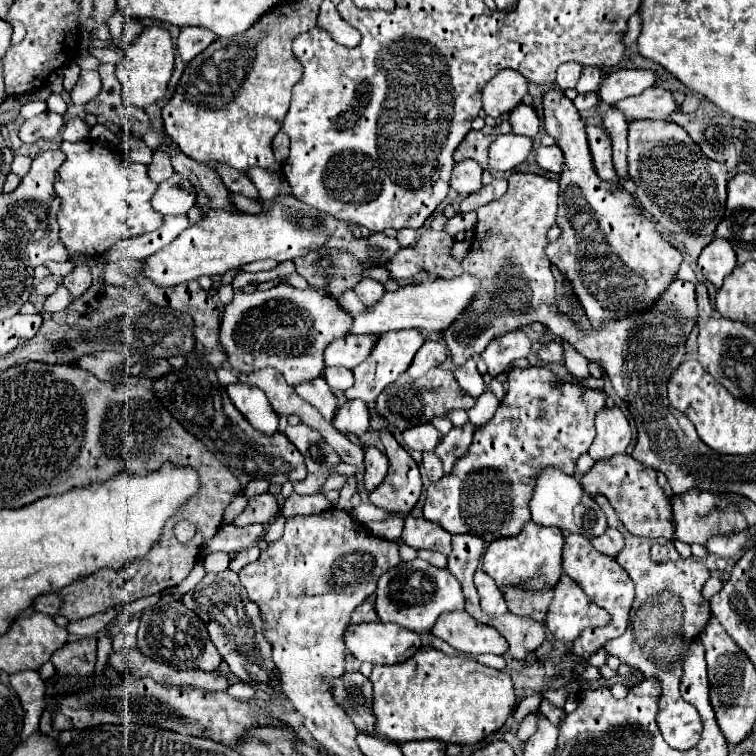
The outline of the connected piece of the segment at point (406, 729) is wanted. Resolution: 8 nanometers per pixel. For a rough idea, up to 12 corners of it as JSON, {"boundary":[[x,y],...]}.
{"boundary":[[420,648],[374,666],[376,732],[476,744],[516,706],[512,680]]}

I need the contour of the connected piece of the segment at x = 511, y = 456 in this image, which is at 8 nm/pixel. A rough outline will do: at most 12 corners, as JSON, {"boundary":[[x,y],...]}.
{"boundary":[[512,368],[504,400],[422,516],[518,534],[540,466],[574,472],[598,390]]}

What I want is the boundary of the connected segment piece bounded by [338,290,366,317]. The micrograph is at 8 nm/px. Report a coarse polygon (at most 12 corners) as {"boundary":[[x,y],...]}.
{"boundary":[[352,290],[338,298],[340,306],[352,317],[366,310]]}

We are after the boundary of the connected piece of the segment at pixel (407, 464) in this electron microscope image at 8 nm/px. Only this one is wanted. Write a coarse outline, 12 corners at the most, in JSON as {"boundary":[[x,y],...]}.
{"boundary":[[388,428],[378,432],[390,468],[370,502],[408,514],[422,490],[418,466]]}

